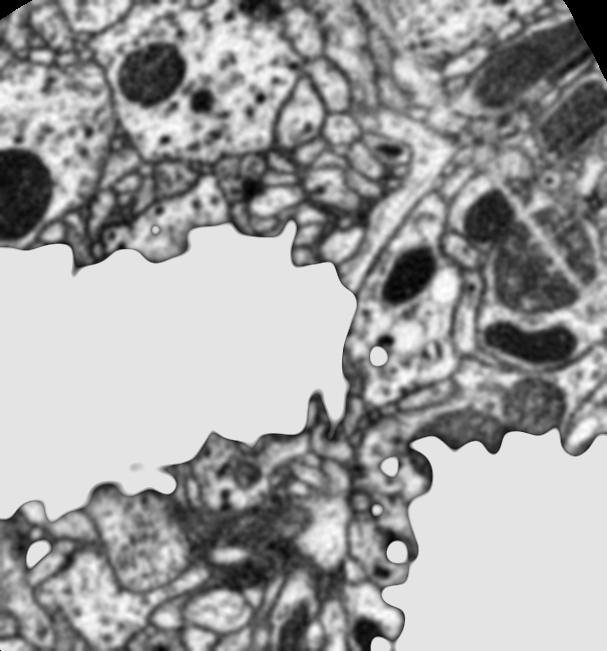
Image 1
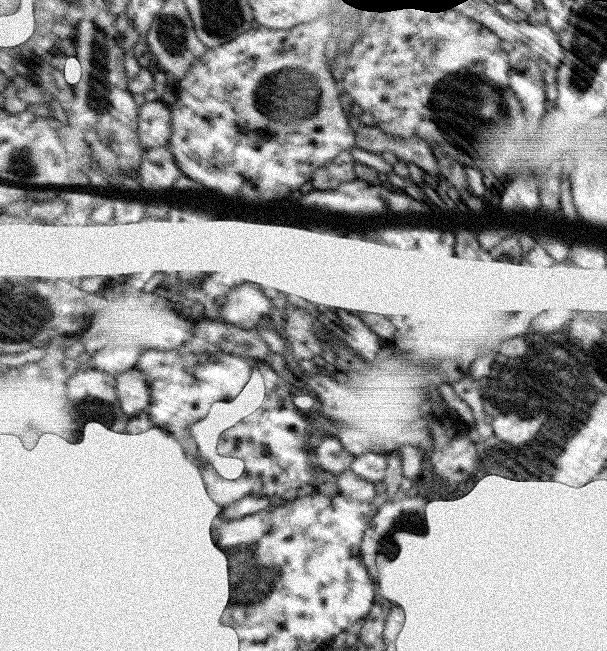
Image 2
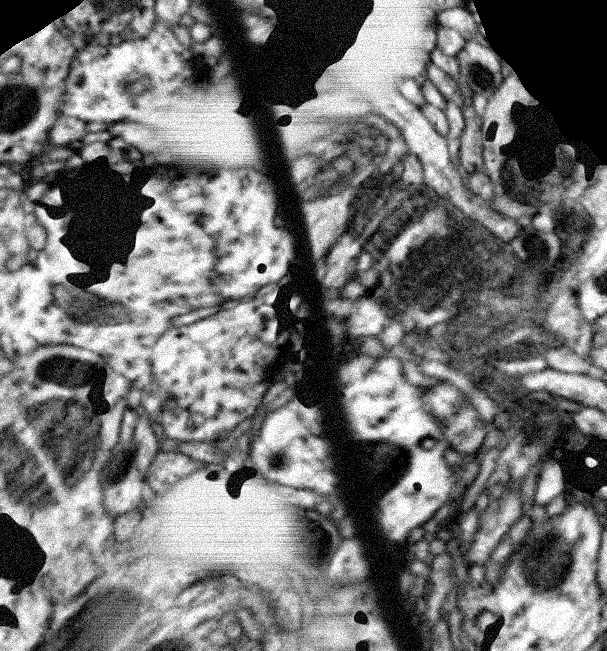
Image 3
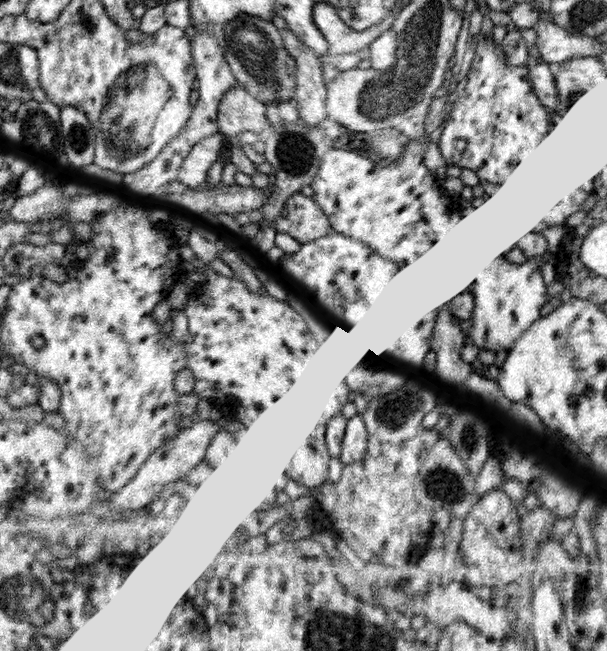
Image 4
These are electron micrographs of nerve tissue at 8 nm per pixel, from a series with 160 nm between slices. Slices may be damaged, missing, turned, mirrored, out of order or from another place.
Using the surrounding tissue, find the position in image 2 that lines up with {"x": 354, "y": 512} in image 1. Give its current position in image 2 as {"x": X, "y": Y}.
{"x": 361, "y": 564}

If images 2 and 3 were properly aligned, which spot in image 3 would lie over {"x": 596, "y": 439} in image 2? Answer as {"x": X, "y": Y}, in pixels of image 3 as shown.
{"x": 483, "y": 215}

